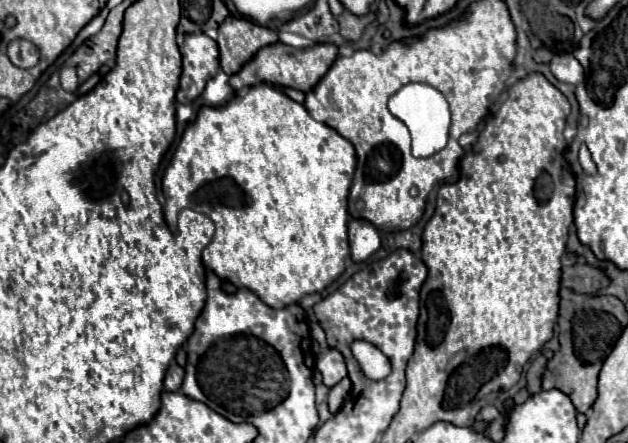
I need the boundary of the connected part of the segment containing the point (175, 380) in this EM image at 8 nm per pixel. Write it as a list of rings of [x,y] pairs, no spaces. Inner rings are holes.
[[[171,364],[169,370],[167,370],[167,374],[165,374],[165,382],[163,382],[165,390],[169,390],[169,392],[177,392],[177,390],[181,388],[181,384],[183,384],[183,376],[185,376],[183,368],[177,366],[177,364]]]

